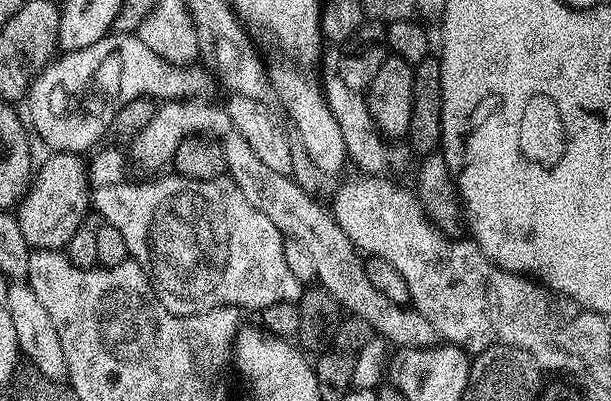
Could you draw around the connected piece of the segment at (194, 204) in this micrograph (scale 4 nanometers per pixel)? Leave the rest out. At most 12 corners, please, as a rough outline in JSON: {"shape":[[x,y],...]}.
{"shape":[[232,179],[99,187],[169,313],[298,302]]}

